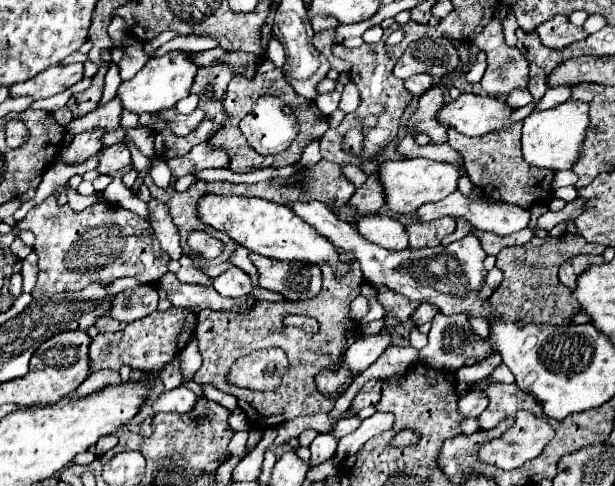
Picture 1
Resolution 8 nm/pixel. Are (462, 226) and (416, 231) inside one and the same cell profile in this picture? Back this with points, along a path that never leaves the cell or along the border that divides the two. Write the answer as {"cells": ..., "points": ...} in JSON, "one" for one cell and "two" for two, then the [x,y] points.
{"cells":"two","points":[[441,245],[441,241],[446,236],[452,234],[456,230],[455,220]]}

